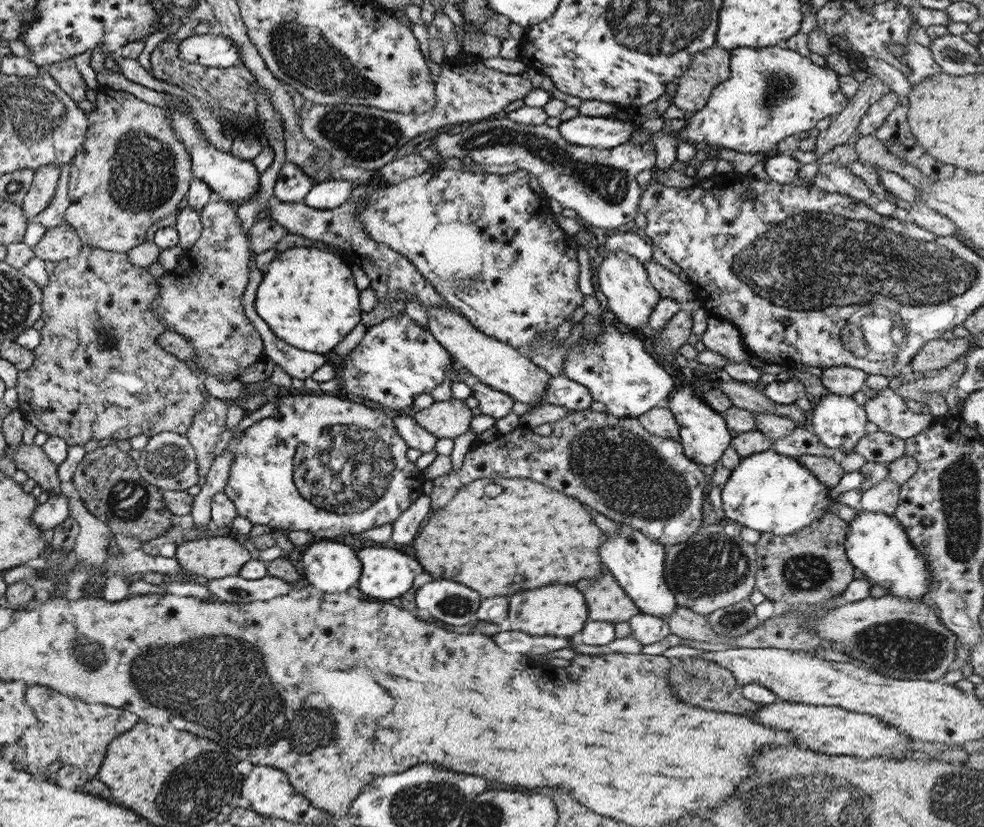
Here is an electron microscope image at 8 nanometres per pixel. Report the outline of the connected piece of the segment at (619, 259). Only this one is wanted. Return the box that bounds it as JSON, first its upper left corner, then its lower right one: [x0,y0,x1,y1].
[597,250,659,334]

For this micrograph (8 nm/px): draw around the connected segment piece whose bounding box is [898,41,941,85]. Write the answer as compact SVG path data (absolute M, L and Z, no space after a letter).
M905 41L901 45L905 52L898 60L906 64L906 68L908 68L908 73L905 73L904 77L909 81L909 84L917 84L928 76L941 72L927 47L923 47L915 41Z

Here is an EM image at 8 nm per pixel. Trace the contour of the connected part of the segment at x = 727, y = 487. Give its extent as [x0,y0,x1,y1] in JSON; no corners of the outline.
[719,449,838,536]

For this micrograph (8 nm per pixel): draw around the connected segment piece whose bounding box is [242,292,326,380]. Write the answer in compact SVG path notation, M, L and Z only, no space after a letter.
M244 292L242 294L242 307L245 316L251 321L255 330L260 334L263 350L262 352L274 364L279 366L290 378L305 380L309 378L319 366L326 367L323 355L314 352L305 352L301 349L289 346L286 342L278 339L271 331L267 323L259 318L254 309L254 294Z

